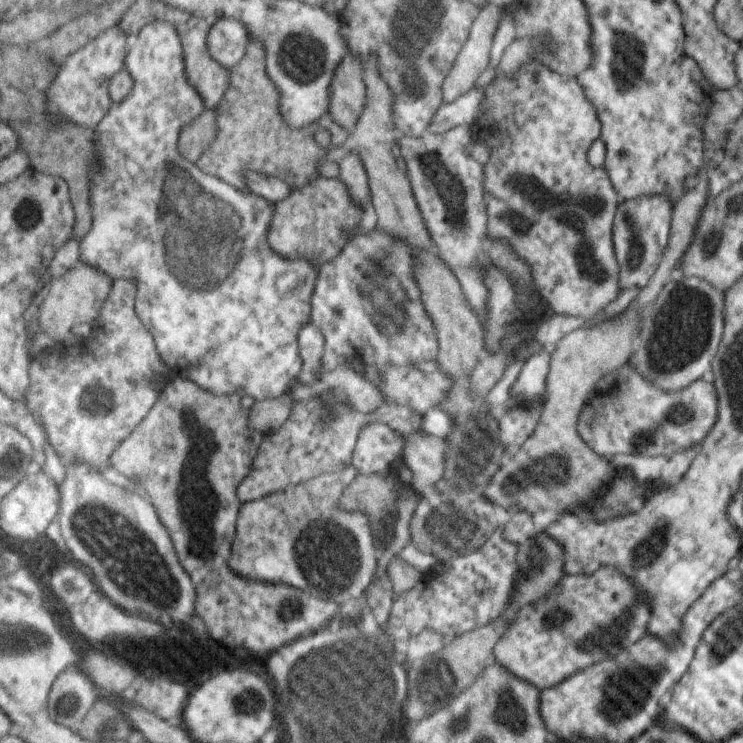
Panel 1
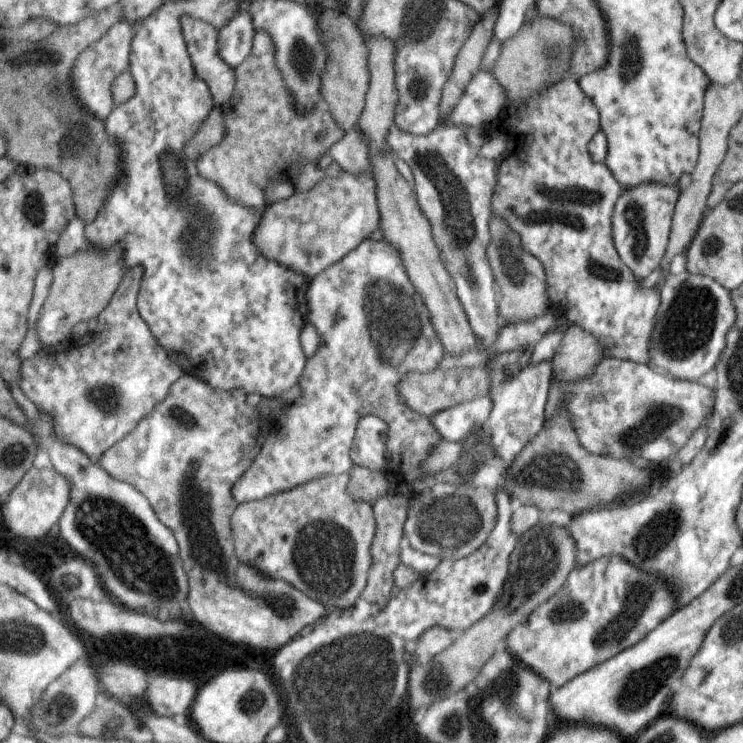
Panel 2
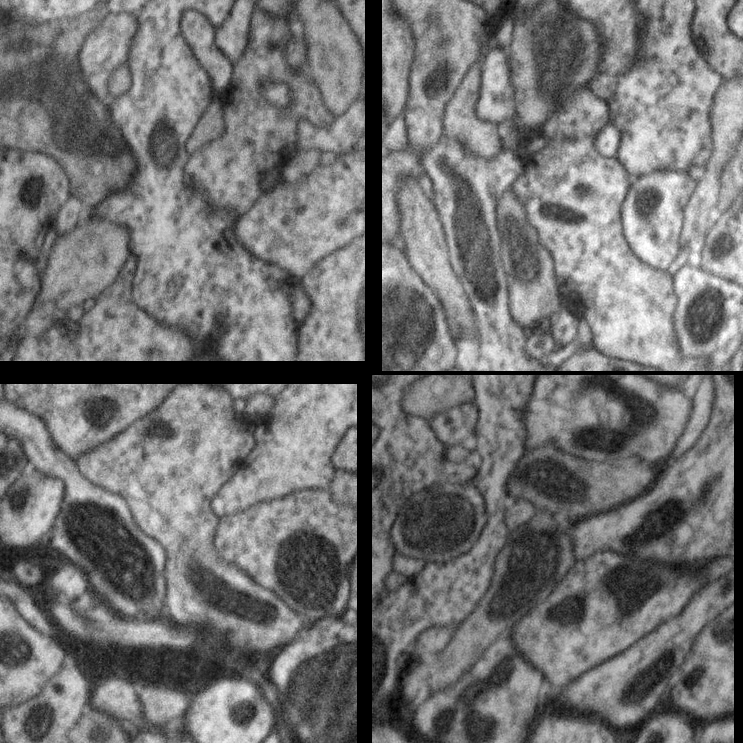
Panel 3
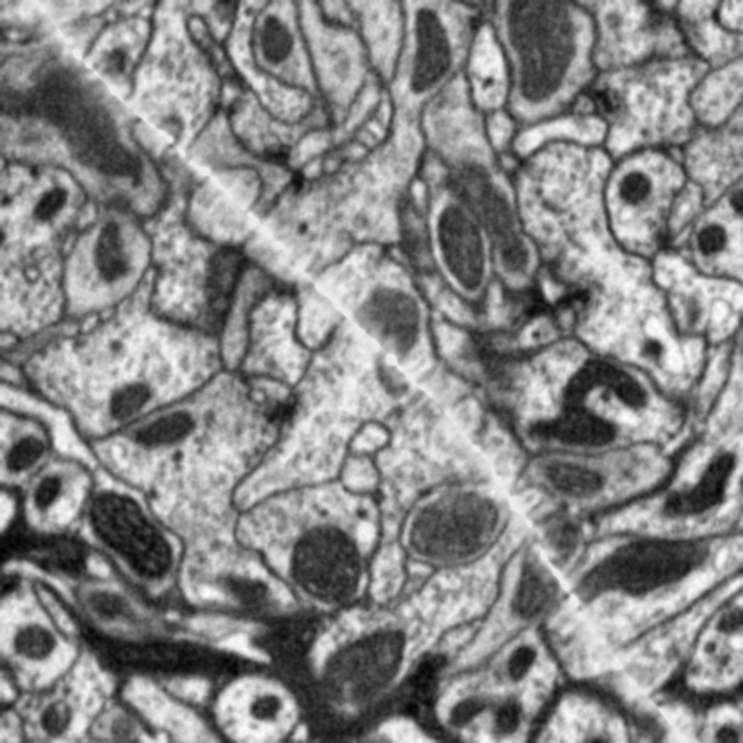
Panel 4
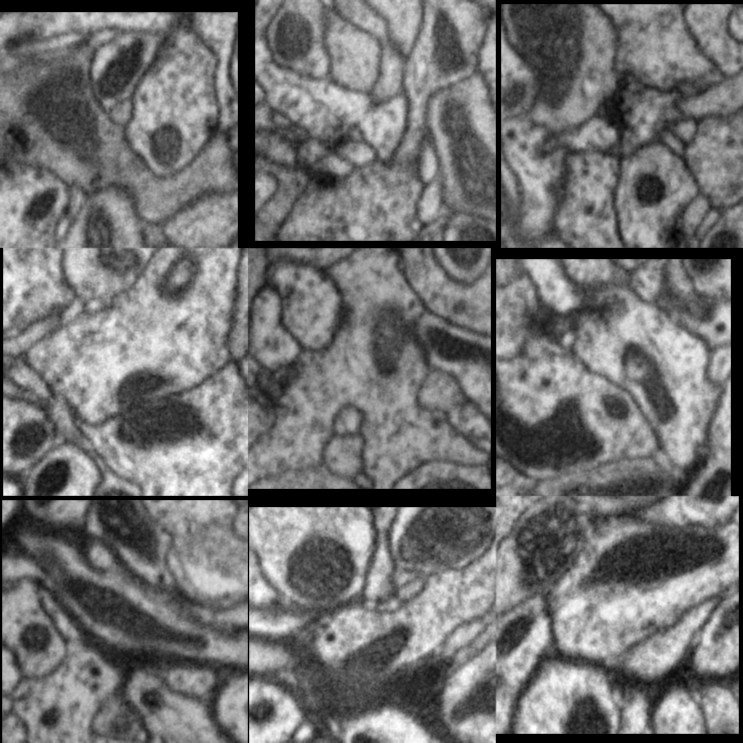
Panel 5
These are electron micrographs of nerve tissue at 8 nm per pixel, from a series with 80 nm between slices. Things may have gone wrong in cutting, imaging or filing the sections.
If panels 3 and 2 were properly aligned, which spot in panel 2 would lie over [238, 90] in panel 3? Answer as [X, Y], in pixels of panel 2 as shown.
[245, 101]

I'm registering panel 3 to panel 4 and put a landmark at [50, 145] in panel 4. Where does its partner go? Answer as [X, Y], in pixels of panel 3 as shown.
[38, 128]

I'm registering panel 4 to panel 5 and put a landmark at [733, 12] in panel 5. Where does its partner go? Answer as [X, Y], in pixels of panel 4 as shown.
[723, 3]

